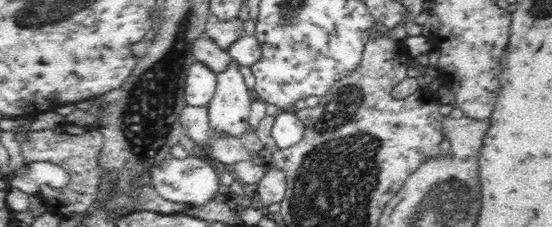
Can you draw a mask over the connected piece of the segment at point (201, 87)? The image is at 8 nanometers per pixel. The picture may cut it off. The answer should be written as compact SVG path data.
M193 61L186 76L184 96L186 105L193 107L206 107L214 96L215 88L217 87L217 73L213 73L206 65Z

